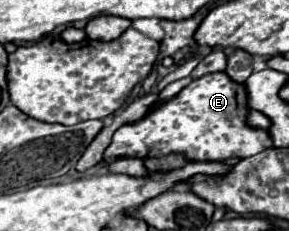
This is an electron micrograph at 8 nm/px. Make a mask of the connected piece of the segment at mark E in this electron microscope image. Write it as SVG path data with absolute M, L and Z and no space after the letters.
M211 73L211 75L195 79L177 97L159 105L151 113L147 113L139 123L123 125L121 129L117 129L113 135L113 143L105 151L105 159L115 159L115 157L141 157L141 159L145 159L145 157L161 157L167 153L185 153L185 157L191 161L225 161L231 157L245 159L245 157L257 155L259 151L273 147L269 133L263 129L249 127L245 123L245 117L247 117L245 87L233 83L225 73Z

